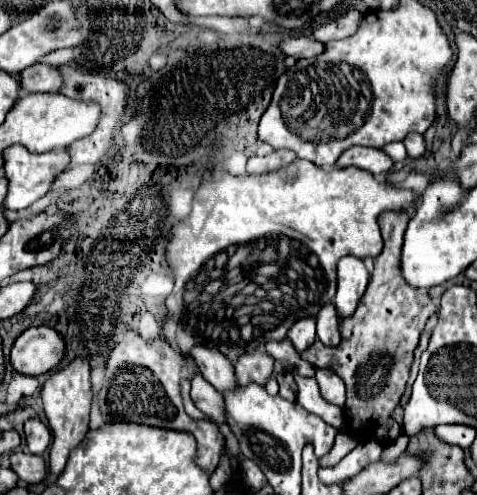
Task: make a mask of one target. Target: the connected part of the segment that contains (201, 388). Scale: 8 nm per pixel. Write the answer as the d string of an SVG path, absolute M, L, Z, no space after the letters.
M200 373L192 379L192 401L194 405L208 415L214 423L226 423L226 407L224 395L218 393Z

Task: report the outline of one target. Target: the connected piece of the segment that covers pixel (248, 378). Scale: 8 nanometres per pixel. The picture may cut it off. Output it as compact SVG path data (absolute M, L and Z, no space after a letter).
M260 351L246 353L246 357L238 357L234 367L236 367L236 377L240 387L246 387L248 383L258 383L264 387L274 373L274 359Z

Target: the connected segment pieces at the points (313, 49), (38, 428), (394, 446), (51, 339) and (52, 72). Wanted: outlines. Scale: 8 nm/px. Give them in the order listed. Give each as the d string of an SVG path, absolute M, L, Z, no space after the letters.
M290 37L290 39L284 39L278 45L278 49L290 57L302 59L302 57L318 57L318 53L322 53L324 45L310 37Z
M38 417L24 423L24 433L26 433L26 441L28 441L30 453L42 455L48 449L52 435L50 435L50 429Z
M400 435L396 441L392 441L390 445L384 447L382 461L386 461L386 463L396 463L396 459L404 453L406 445L408 445L408 437L406 437L406 435Z
M30 327L16 341L10 351L14 371L22 375L42 375L56 367L64 357L64 341L50 327Z
M30 65L18 73L24 93L56 93L62 85L60 73L52 65Z

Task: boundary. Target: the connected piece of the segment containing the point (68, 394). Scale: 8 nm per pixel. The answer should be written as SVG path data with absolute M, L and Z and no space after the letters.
M76 357L62 371L56 371L54 375L50 375L40 395L44 401L44 413L46 413L48 425L54 435L52 449L50 449L50 473L60 475L62 469L66 467L70 451L76 445L80 445L88 433L88 415L90 415L90 403L92 403L92 381L90 381L88 359Z

